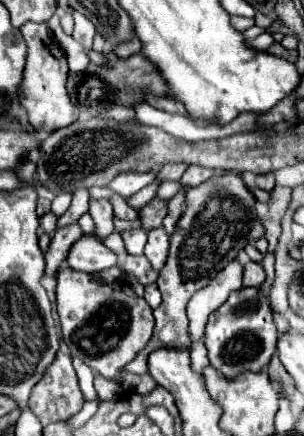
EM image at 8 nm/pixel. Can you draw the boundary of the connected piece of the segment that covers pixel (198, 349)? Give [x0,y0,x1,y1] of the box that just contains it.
[190,338,208,374]

